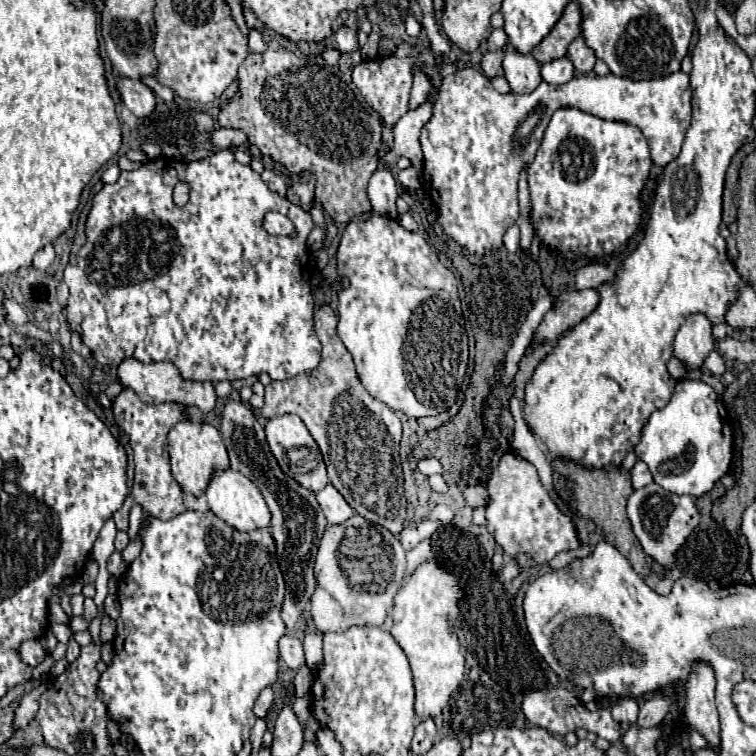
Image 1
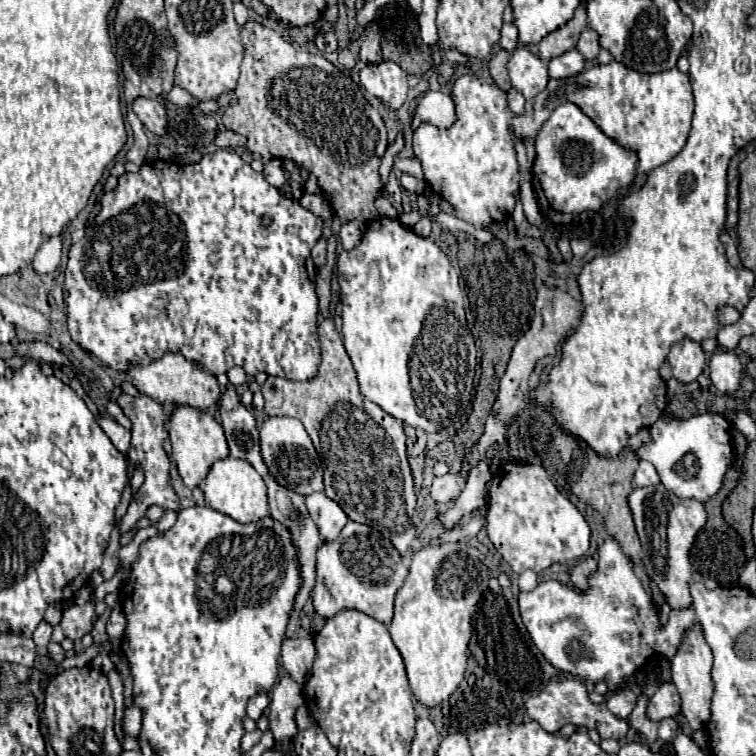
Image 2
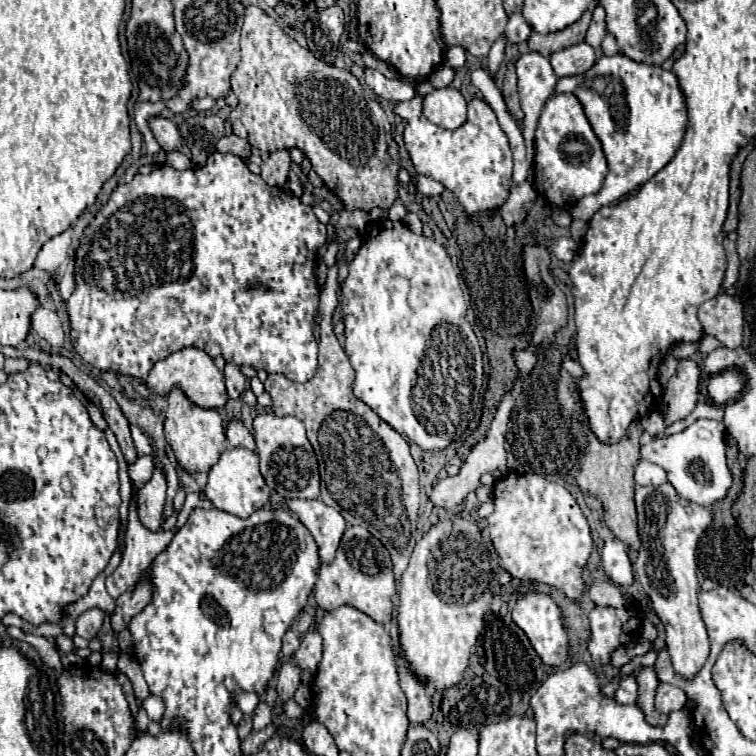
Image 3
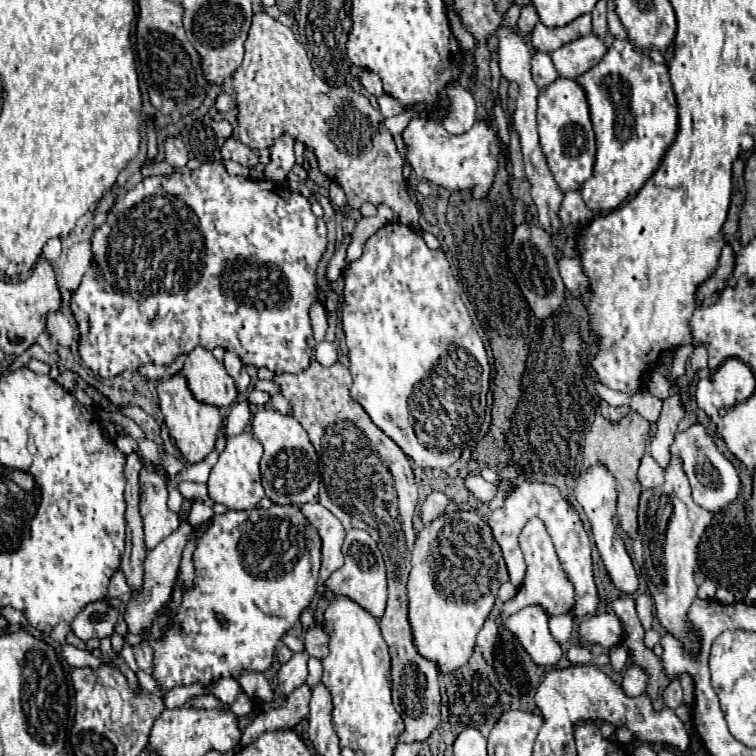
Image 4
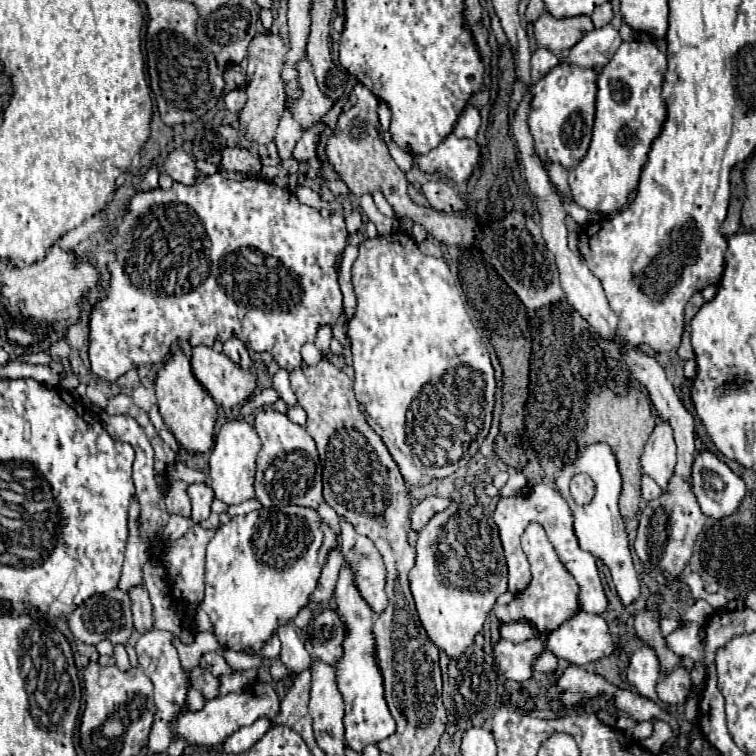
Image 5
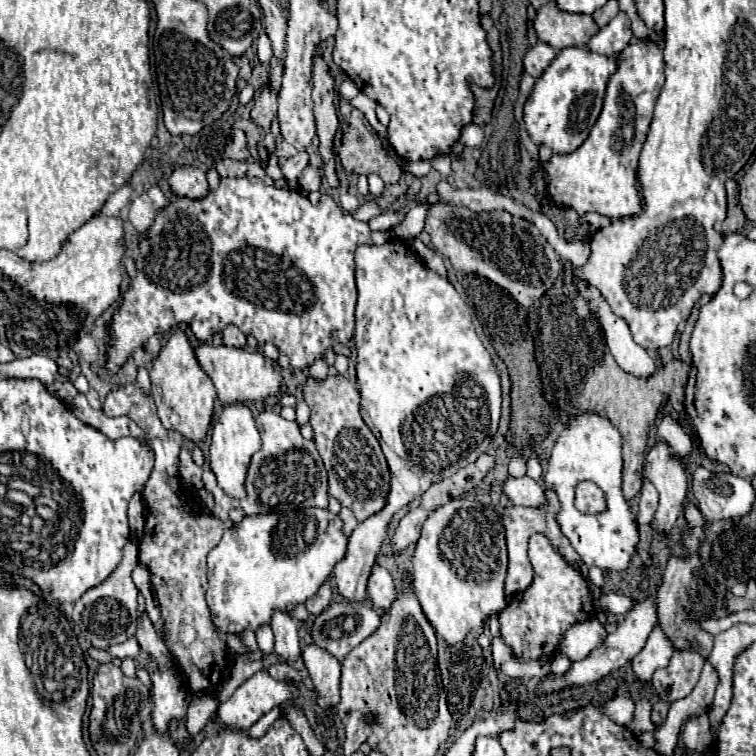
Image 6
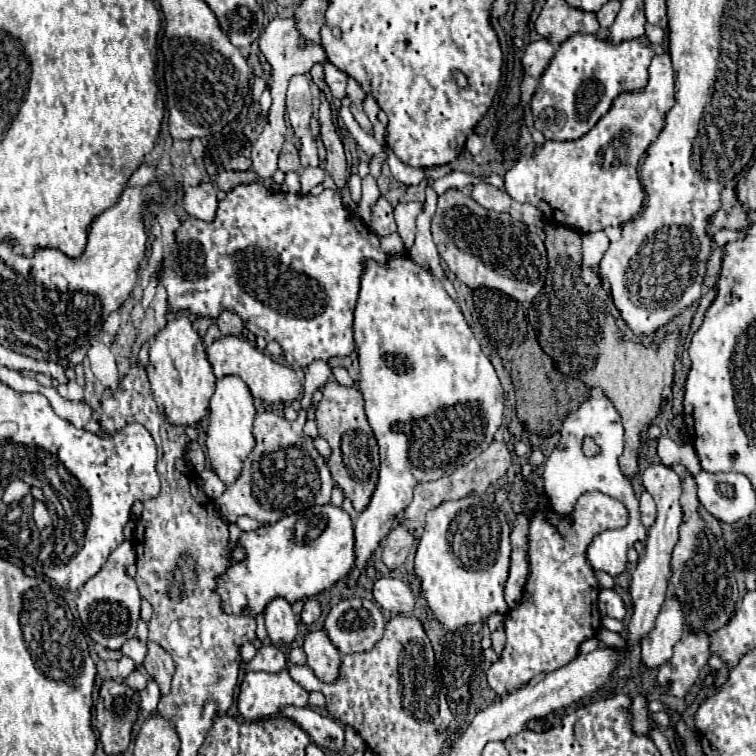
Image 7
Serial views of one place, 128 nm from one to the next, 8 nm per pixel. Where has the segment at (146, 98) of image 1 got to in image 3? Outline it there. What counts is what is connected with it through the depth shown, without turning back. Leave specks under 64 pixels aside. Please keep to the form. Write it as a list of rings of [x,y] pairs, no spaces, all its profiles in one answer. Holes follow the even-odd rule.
[[[160,116],[152,118],[150,128],[152,128],[152,134],[154,134],[154,138],[158,140],[158,144],[162,146],[164,152],[180,152],[182,150],[180,132],[170,120],[160,118]]]

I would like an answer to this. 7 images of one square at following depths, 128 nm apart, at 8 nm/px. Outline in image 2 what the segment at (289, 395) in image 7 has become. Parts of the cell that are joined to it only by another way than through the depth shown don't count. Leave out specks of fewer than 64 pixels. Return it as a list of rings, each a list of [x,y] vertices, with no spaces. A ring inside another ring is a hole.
[[[168,352],[160,360],[152,362],[150,366],[132,366],[128,370],[128,376],[134,378],[136,388],[140,394],[150,396],[152,400],[160,404],[188,404],[198,410],[210,410],[216,406],[220,398],[218,380],[214,374],[210,374],[206,368],[202,368],[198,362],[184,358],[178,352]]]

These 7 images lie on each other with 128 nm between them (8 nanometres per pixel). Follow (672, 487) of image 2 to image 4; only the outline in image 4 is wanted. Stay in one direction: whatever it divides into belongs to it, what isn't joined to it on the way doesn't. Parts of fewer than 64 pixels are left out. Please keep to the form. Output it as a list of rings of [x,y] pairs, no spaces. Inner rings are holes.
[[[696,424],[696,426],[688,428],[688,432],[680,432],[674,438],[672,454],[680,454],[682,464],[684,464],[684,472],[686,472],[690,486],[692,486],[692,498],[698,506],[716,514],[738,498],[742,484],[736,474],[736,468],[718,452],[714,440],[706,434],[704,426]]]

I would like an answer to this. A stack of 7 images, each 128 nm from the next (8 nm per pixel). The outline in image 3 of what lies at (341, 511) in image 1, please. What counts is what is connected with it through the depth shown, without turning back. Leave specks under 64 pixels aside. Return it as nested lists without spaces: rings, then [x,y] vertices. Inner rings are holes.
[[[286,500],[286,506],[314,536],[320,550],[320,560],[324,564],[332,564],[340,538],[346,530],[346,520],[340,512],[326,506],[322,500]]]

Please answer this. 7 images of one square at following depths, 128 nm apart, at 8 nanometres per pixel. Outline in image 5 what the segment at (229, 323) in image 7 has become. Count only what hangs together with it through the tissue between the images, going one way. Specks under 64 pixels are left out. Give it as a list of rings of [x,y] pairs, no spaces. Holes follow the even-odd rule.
[[[236,336],[224,342],[224,354],[226,354],[230,360],[234,360],[236,364],[240,364],[242,368],[250,368],[250,364],[252,364],[244,342],[242,342],[240,338],[236,338]]]

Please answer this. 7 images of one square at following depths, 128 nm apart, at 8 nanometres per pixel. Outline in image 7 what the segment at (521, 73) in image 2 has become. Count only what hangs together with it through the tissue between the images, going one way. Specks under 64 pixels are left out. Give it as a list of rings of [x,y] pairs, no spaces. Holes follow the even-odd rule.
[[[536,40],[532,44],[528,44],[522,64],[524,64],[524,72],[530,74],[532,78],[540,78],[546,70],[546,66],[550,64],[552,56],[554,56],[556,48],[548,42],[548,40]]]

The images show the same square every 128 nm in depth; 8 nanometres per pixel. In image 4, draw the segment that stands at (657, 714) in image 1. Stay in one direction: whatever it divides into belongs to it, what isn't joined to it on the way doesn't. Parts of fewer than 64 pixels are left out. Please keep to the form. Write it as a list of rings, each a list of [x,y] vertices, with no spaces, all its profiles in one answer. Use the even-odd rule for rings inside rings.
[[[672,680],[668,684],[668,688],[664,688],[664,704],[668,708],[678,708],[682,704],[682,686],[680,686],[680,680]]]

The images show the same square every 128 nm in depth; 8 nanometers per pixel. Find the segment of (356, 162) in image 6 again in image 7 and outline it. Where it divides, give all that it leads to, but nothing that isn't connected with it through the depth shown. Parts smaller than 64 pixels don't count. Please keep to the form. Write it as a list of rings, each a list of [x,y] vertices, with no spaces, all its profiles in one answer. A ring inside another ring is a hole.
[[[350,78],[350,80],[348,80],[348,98],[352,100],[352,116],[356,118],[356,122],[360,124],[360,128],[362,128],[364,132],[372,134],[372,122],[368,120],[368,116],[366,116],[364,110],[362,110],[362,100],[364,100],[364,96],[366,96],[366,92],[360,88],[360,84],[358,84],[354,78]]]

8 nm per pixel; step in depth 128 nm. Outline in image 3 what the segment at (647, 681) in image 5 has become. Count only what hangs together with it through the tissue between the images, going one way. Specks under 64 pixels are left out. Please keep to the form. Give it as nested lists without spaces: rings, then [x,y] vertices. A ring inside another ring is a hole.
[[[622,676],[620,680],[620,688],[616,690],[616,700],[620,700],[620,704],[634,704],[638,698],[638,684],[634,676]]]

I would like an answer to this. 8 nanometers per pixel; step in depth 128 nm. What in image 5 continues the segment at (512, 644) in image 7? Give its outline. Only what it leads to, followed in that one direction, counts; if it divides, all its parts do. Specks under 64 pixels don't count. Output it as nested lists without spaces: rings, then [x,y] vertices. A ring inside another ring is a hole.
[[[576,474],[570,482],[570,492],[572,492],[572,498],[576,500],[576,504],[590,504],[592,496],[596,494],[596,486],[592,484],[590,476]],[[530,524],[526,528],[526,532],[522,534],[522,548],[532,568],[532,582],[528,584],[524,592],[516,594],[516,598],[508,606],[496,606],[494,614],[504,624],[528,622],[536,630],[538,636],[544,636],[580,612],[578,584],[574,576],[564,568],[554,546],[546,538],[546,532],[538,524]]]

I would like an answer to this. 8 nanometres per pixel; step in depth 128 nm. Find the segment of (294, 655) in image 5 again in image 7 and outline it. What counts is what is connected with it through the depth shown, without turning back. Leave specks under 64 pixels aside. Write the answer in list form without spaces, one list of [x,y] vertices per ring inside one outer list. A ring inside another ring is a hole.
[[[274,598],[264,608],[266,630],[274,644],[290,644],[296,636],[296,616],[286,598]]]

